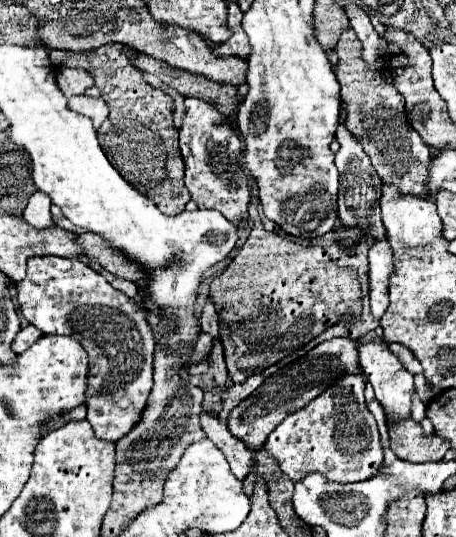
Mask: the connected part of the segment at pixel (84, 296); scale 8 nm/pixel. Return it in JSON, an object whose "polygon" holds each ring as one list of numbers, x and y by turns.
{"polygon":[[32,257,28,261,26,279,18,283,18,303,22,315,28,323,42,329,42,333,68,335,80,339,80,345,86,349,90,357,90,373,88,373,88,389,86,389,86,407,88,421,96,433,96,437,104,441,118,441,124,437,134,423,140,419,148,393,152,389,152,355,154,355,154,331,146,321,146,311,136,305,130,297,116,291,100,273,92,271,80,259,64,259,64,257]]}

